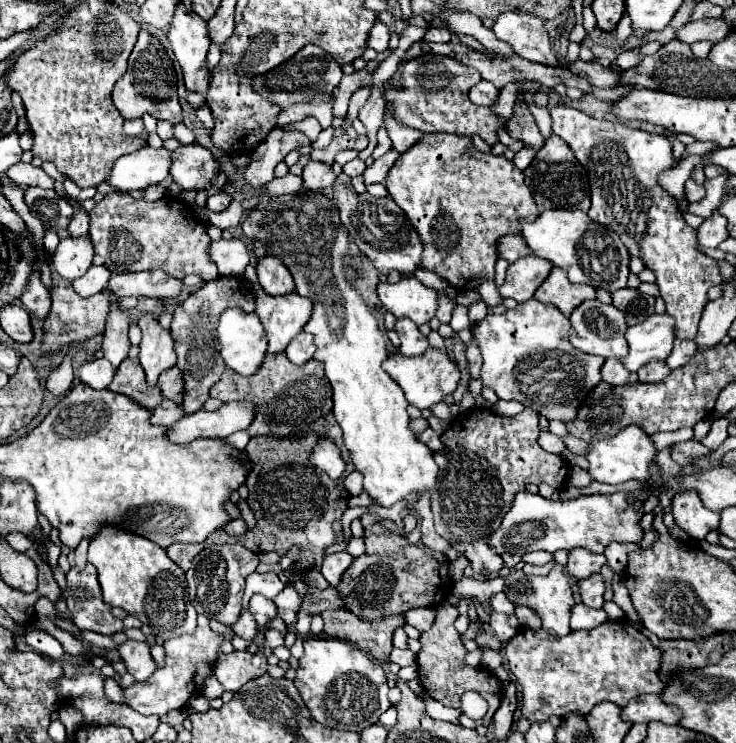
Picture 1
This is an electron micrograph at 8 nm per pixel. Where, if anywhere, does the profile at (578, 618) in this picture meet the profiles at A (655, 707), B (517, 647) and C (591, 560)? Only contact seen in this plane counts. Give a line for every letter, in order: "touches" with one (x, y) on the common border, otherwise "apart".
A: apart
B: touches (590, 629)
C: apart

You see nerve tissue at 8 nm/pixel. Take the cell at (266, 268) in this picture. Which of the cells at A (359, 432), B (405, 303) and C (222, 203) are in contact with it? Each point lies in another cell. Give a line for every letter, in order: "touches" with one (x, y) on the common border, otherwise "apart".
A: touches (285, 267)
B: apart
C: apart

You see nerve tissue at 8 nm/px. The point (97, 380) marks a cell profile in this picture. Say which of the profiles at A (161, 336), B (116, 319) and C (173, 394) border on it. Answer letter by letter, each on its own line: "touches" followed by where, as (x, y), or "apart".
A: apart
B: touches (109, 363)
C: apart

